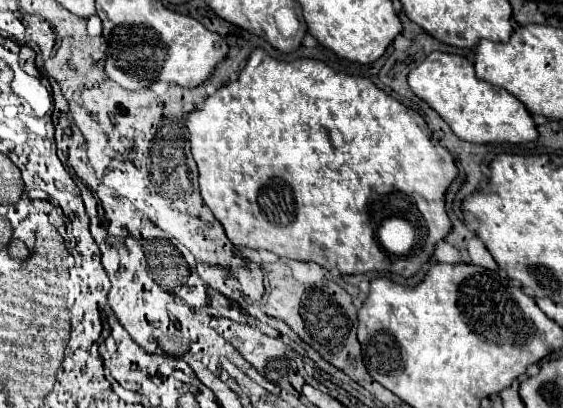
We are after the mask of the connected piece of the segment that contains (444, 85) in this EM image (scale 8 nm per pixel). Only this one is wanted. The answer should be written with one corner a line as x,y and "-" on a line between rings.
431,53
417,69
409,73
411,91
423,99
453,133
469,143
531,143
539,137
535,121
525,105
495,85
487,85
475,77
469,59
451,53

